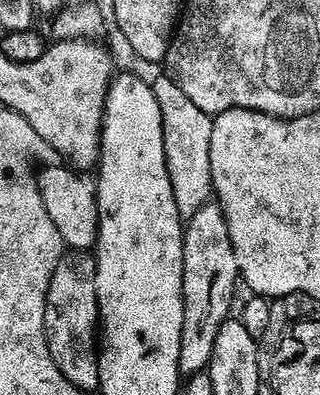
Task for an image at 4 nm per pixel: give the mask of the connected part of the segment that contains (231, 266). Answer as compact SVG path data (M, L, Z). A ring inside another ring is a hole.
M212 201L186 224L183 237L185 325L181 341L180 376L202 375L210 368L217 337L232 318L235 286L240 286L240 283L241 276L237 257L233 253L233 241L229 237L229 225L223 216L223 208L218 202Z

